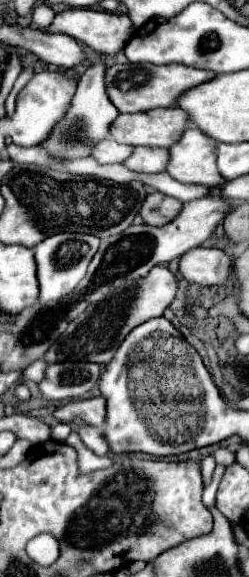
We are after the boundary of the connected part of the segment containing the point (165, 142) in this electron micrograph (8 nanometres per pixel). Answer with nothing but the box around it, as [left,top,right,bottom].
[110,108,188,148]

